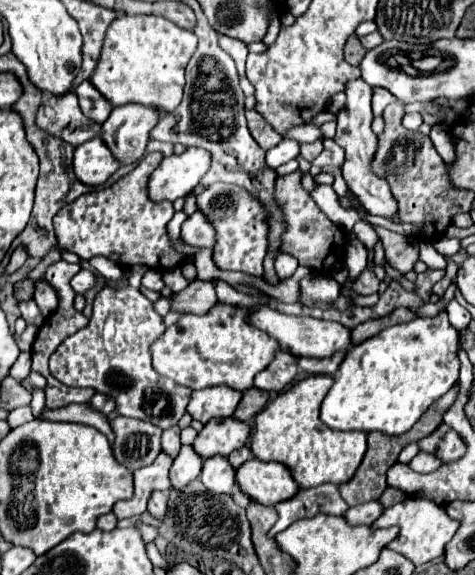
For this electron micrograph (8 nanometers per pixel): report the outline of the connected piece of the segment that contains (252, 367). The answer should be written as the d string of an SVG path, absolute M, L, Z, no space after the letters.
M224 302L214 304L204 316L182 316L174 326L166 328L158 342L154 342L154 370L166 378L190 386L192 390L202 390L218 384L226 384L242 392L252 388L254 376L266 370L270 358L276 356L278 340L270 338L262 330L256 330L248 318L248 310Z

